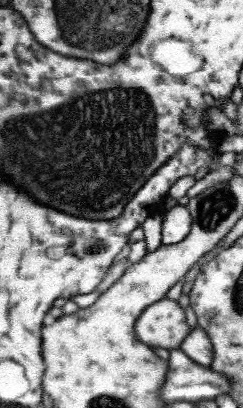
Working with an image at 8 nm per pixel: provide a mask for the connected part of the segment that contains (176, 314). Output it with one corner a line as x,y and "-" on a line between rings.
164,299
146,309
136,325
136,333
144,343
172,351
182,347
192,329
180,301

